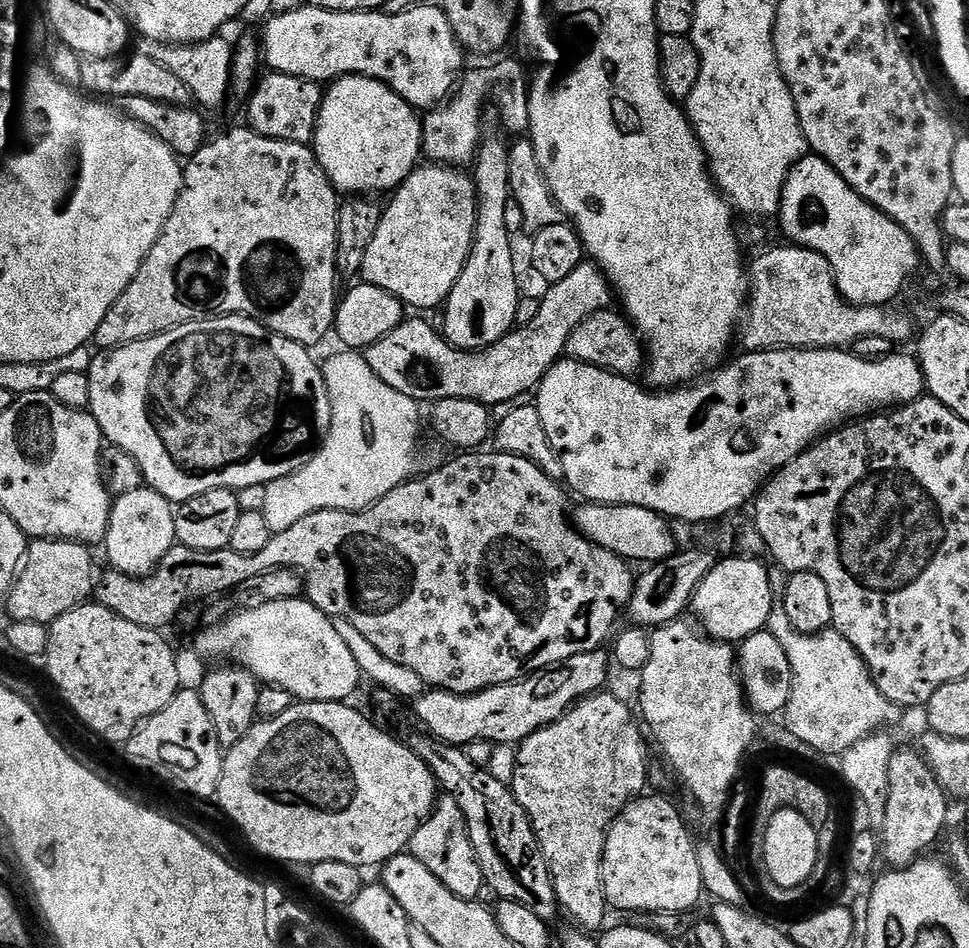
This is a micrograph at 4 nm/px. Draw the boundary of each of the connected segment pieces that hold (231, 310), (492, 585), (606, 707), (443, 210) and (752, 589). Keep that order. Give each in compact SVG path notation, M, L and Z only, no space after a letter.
M243 127L236 128L233 132L222 133L217 140L209 139L198 150L198 154L191 156L184 164L184 188L180 191L178 202L158 238L158 242L154 242L146 262L142 262L134 282L130 282L130 286L122 294L122 298L118 298L118 302L114 302L110 314L106 314L106 318L102 318L102 326L98 326L94 337L94 344L97 349L121 348L130 342L138 342L168 332L171 328L188 324L191 320L217 316L248 316L252 320L258 321L269 332L278 334L290 342L298 342L302 347L309 350L315 349L315 344L320 344L327 336L333 335L338 303L338 292L336 296L336 280L338 281L336 239L338 238L338 214L341 206L337 190L330 182L326 170L322 170L315 151L309 145L267 140L266 137L253 132L251 127Z
M468 450L463 454L453 455L456 457L449 464L442 465L437 472L428 472L425 476L417 475L402 486L390 490L386 498L374 502L369 508L363 508L361 512L318 510L314 514L306 514L306 518L294 522L290 530L275 533L270 538L270 543L258 554L238 554L230 547L217 552L199 552L174 546L148 576L133 578L108 570L101 580L99 577L95 585L95 603L106 606L106 610L114 610L118 618L126 618L126 622L134 622L134 626L164 630L167 629L167 624L172 624L179 618L183 608L188 608L199 600L208 600L211 596L222 595L223 592L235 593L246 582L250 582L250 578L261 576L275 568L291 568L293 572L304 577L304 596L315 608L322 610L327 616L350 622L350 626L354 626L358 634L363 634L366 642L370 642L370 646L374 646L378 654L386 654L390 662L406 666L409 674L422 678L429 689L453 692L459 696L468 696L471 692L480 692L483 688L493 688L499 684L515 684L517 680L523 680L533 672L543 672L564 663L574 654L597 651L601 647L600 643L608 635L613 635L612 627L627 609L632 597L634 572L628 569L631 568L629 561L598 546L593 540L588 540L570 527L569 493L561 481L551 480L537 464L521 456L495 450L484 451L488 450Z
M609 690L595 692L579 700L558 722L530 734L515 749L516 769L510 787L518 806L526 810L540 843L546 866L554 882L554 894L559 911L569 916L573 925L584 930L596 930L610 912L602 882L602 858L608 837L608 827L622 809L643 797L648 784L648 744L637 717Z
M435 162L429 163L425 166L418 166L406 177L403 184L396 189L392 200L383 209L380 221L378 222L378 234L374 234L374 242L370 242L370 250L366 250L366 262L364 263L364 270L362 273L363 279L369 284L378 286L382 290L386 290L391 296L399 298L400 303L412 308L436 308L439 309L441 305L447 301L448 295L454 290L454 286L458 282L458 278L462 274L462 270L466 266L466 262L470 258L470 250L474 242L474 230L476 229L476 181L471 175L468 176L467 171L461 170L456 166L445 166Z
M736 554L733 560L721 559L696 588L690 612L697 616L695 619L699 627L712 639L736 646L756 632L767 629L774 593L768 577L769 565L759 564L758 561L759 559L745 558L740 554Z

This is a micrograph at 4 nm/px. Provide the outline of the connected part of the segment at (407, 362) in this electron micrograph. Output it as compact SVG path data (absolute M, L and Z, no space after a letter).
M594 262L574 266L569 276L547 291L539 297L538 318L534 322L517 327L489 348L454 348L426 321L405 318L386 338L363 349L364 361L386 386L394 386L398 394L417 402L470 398L479 404L499 406L519 401L524 398L519 396L539 388L540 379L565 355L564 347L573 330L586 318L611 309L614 304L612 285Z

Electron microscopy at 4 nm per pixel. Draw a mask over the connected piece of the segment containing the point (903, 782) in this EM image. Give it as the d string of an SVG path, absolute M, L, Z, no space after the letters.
M896 750L890 758L889 797L882 833L882 856L896 870L909 868L925 855L924 852L944 832L948 824L950 797L919 755Z

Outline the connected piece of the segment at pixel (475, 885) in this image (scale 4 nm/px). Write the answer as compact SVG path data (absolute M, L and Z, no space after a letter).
M447 794L441 795L435 808L418 826L410 845L410 854L450 890L450 894L458 894L463 900L476 900L480 891L485 891L482 866L474 854L474 846L470 842L470 834L466 830L466 818L462 810L458 810L458 802Z

